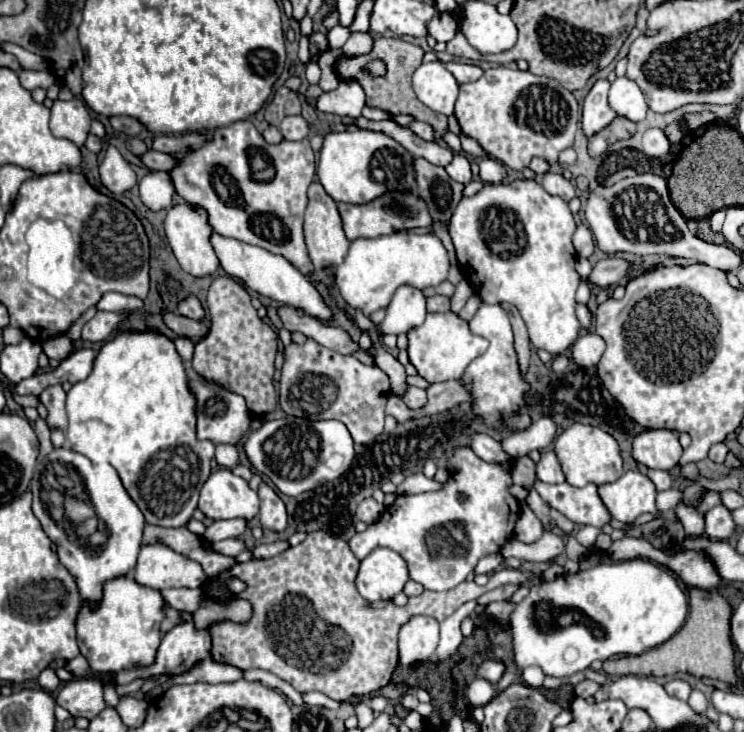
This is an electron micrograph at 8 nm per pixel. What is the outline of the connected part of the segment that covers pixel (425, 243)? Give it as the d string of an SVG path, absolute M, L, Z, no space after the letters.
M402 232L368 240L354 240L334 276L344 302L350 308L360 308L368 316L380 308L386 308L394 292L408 282L406 278L410 278L410 286L422 290L426 286L438 286L440 282L444 282L448 278L448 268L448 252L438 236Z

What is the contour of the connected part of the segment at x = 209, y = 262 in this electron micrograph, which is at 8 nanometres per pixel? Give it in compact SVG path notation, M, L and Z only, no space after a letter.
M188 202L176 204L168 210L168 216L164 220L164 230L166 238L180 262L180 266L190 272L192 276L208 276L214 274L216 268L220 266L218 256L214 254L214 248L210 246L210 236L212 236L212 226L208 224L208 214L202 208L194 208Z

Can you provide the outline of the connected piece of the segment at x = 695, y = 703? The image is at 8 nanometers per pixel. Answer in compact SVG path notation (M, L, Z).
M694 690L688 698L688 704L698 712L698 714L704 714L706 708L708 708L708 698L700 692L700 690Z

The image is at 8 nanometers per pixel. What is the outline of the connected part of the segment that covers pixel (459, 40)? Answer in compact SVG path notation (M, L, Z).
M458 32L458 34L456 34L456 36L454 36L446 46L448 46L446 52L452 54L454 58L474 58L474 50L468 48L466 38L464 38L462 32Z

